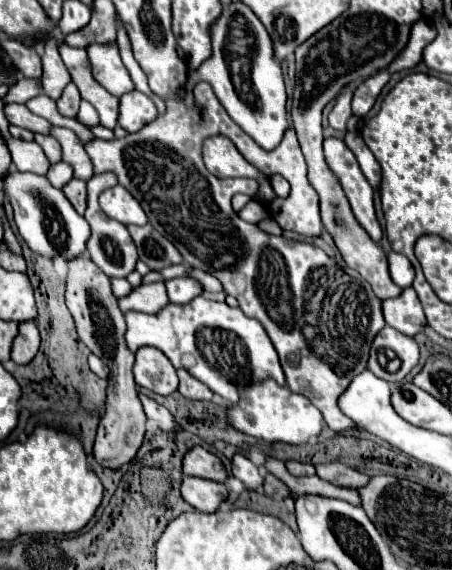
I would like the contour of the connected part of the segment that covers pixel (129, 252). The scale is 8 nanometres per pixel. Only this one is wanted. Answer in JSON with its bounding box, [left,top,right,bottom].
[84,173,138,277]

